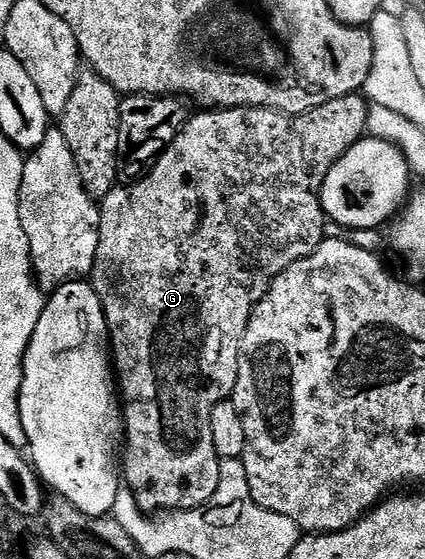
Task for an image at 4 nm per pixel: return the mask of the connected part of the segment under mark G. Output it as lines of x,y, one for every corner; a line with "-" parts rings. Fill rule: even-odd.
357,93
331,99
311,111
296,115
276,113
274,109
197,111
194,117
192,114
186,120
183,128
177,130
175,139
161,152
160,157
152,162
148,172
133,183
138,185
133,185
130,189
115,187
107,196
100,198
99,247
93,260
91,284
103,307
103,315
109,328
107,345
111,350
111,365
115,370
119,397
123,402
123,481
142,513
153,515
158,511
197,509
201,505
207,505
211,495
215,495
215,487
219,487
222,458
218,457
215,442
211,440
211,411
215,411
219,402
228,401
233,396
241,340
253,314
253,308
264,299
270,283
284,269
291,267
291,263
311,255
320,247
322,241
326,240
327,218
325,209
321,206
321,185
330,167
356,141
366,136
365,123
368,114
367,101

